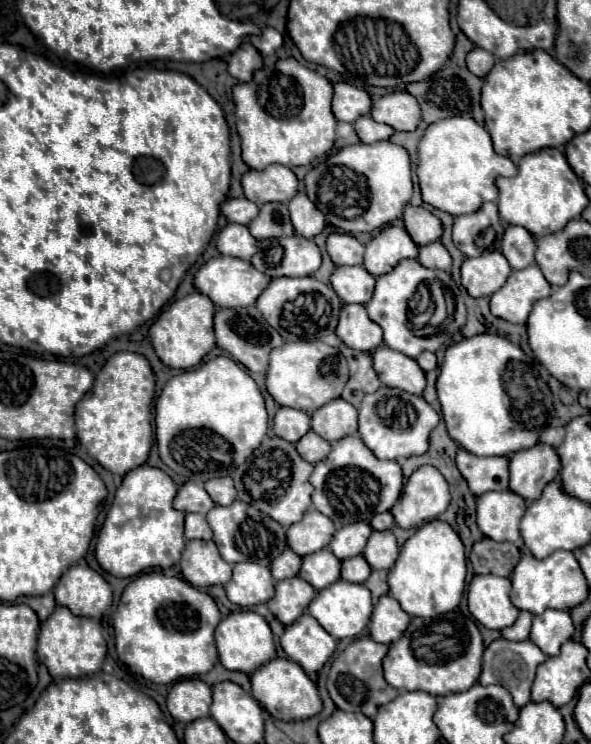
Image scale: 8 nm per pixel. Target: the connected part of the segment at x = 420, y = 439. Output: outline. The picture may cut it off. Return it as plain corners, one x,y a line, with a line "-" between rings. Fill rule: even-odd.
380,387
364,397
358,409
360,437
378,455
378,459
400,459
412,455
424,455
430,447
430,433
436,429
440,417
426,403
422,395
412,395
402,389

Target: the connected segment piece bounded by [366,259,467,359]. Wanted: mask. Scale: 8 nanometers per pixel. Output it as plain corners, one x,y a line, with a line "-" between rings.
402,259
390,273
380,275
378,281
376,281
374,297
370,299
370,303
366,303
366,311
368,311
370,319
376,321
376,323
382,327
382,331
384,331
384,343
386,343
390,349
400,351
400,353
404,353
404,355
408,355
408,357
412,357
412,359
416,359
416,357
422,353
422,347
420,347
420,337
416,337
416,335
412,333
412,329
408,327
408,299
414,295
416,287
418,287
422,281
432,281
432,279
440,279
446,287
452,287
450,290
455,298
455,311
451,323
458,327
458,331
456,331
456,333
458,333
466,322
467,309
454,279
452,279
450,273
446,273
446,271
422,267
416,259

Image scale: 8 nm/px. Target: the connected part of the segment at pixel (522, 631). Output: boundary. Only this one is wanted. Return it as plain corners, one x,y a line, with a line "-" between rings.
520,611
520,617
516,619
514,625
502,629
502,637
510,639
510,641
524,641
530,635
530,627
532,627
532,619
534,615
530,611

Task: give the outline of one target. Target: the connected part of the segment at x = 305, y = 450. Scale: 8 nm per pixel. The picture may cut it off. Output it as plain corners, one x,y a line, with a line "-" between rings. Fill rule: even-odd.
308,431
298,443
296,443
296,447
298,447
298,453
306,459
306,461
310,461
310,463
318,463
318,461
322,461
328,453
330,453
330,443
326,441
326,439
322,439
318,433
314,433
314,431

